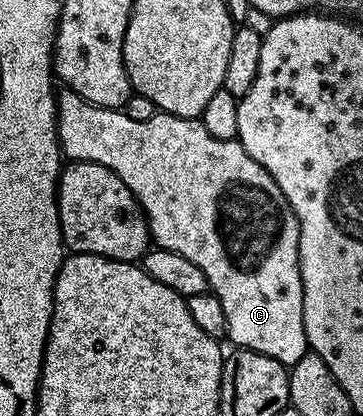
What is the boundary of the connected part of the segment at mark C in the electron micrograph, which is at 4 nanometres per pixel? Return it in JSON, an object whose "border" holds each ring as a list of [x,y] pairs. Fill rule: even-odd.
{"border":[[[66,87],[58,90],[55,106],[57,107],[57,135],[62,156],[68,162],[88,161],[97,163],[101,167],[109,167],[109,171],[113,171],[113,175],[117,175],[117,179],[121,179],[121,183],[125,183],[125,187],[129,187],[129,191],[133,191],[137,203],[143,209],[143,214],[147,216],[147,226],[151,232],[152,242],[160,249],[177,251],[177,255],[189,259],[189,263],[193,263],[193,267],[197,267],[201,271],[201,275],[205,275],[208,290],[215,293],[217,299],[221,299],[221,307],[225,310],[225,323],[227,324],[226,340],[232,341],[232,346],[257,351],[261,355],[269,355],[269,359],[277,359],[277,363],[288,367],[295,365],[297,359],[301,359],[309,352],[305,323],[303,322],[303,284],[299,270],[297,215],[289,207],[285,195],[281,195],[281,187],[277,187],[277,183],[273,183],[273,179],[251,158],[238,139],[233,141],[213,139],[213,135],[209,135],[209,131],[205,131],[202,120],[174,117],[171,113],[162,111],[152,112],[152,117],[138,121],[137,118],[130,117],[127,111],[97,107],[93,103],[81,99],[79,93],[74,93],[73,90]]]}

